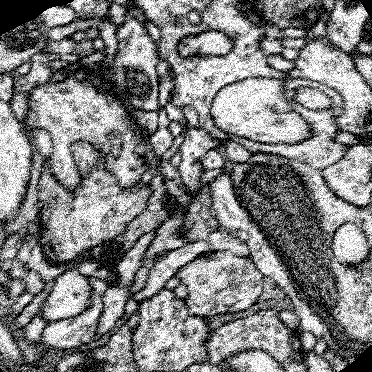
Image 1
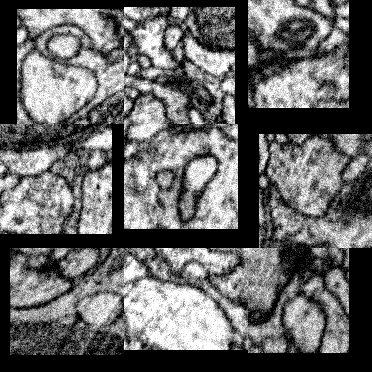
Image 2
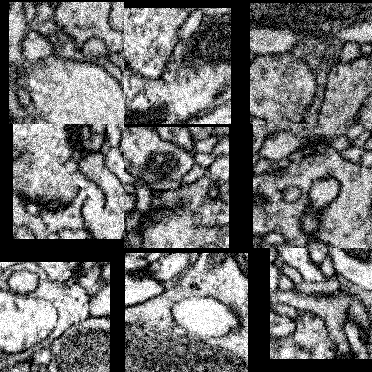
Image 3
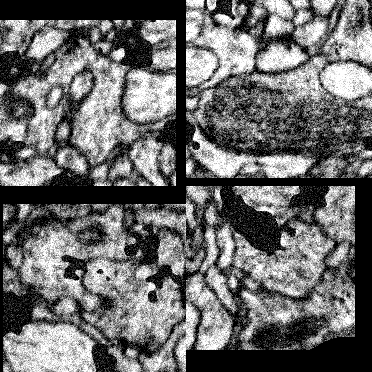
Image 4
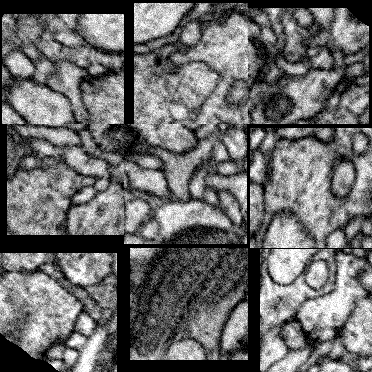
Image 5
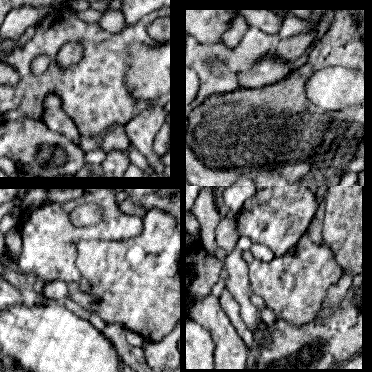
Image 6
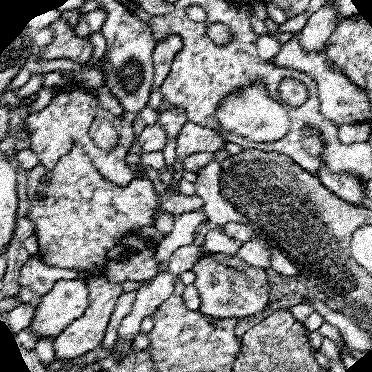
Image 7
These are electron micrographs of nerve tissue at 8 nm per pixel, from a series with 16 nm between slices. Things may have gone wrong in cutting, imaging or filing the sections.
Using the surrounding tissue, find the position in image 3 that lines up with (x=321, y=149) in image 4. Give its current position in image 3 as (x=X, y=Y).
(x=296, y=26)

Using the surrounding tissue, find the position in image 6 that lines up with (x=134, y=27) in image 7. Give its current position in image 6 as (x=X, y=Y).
(x=15, y=129)

